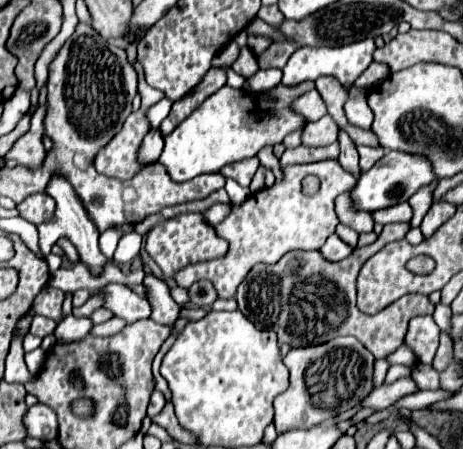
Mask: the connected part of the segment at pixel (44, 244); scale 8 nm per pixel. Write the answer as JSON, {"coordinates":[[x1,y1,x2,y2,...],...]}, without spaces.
{"coordinates":[[53,178,53,180,49,182,49,186,47,186,47,190,45,190,45,192,47,192,49,196,53,196,53,198,55,198,55,202,57,202,57,210,55,210,53,220,43,222,43,224,39,224,39,226,37,226,39,233,38,243,42,254,44,256,49,255,53,245,56,244,58,239,67,236,67,238,75,244,75,248,79,250,81,260,89,266,91,273,93,275,101,274,108,260,99,249,98,240,100,233,98,229,95,228,95,224,93,224,91,220,85,220,85,218,89,218,89,216,87,216,87,212,85,212,83,204,81,204,79,196,73,192,71,184,69,184,67,180,63,180,63,178]]}

